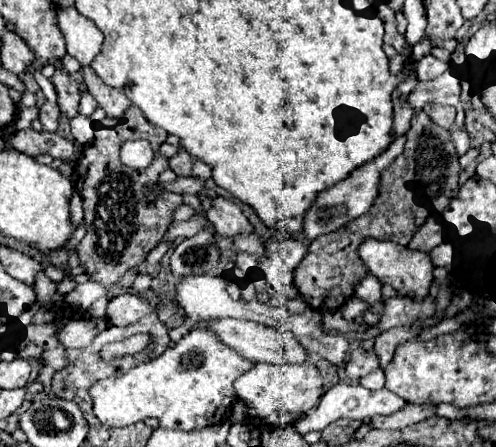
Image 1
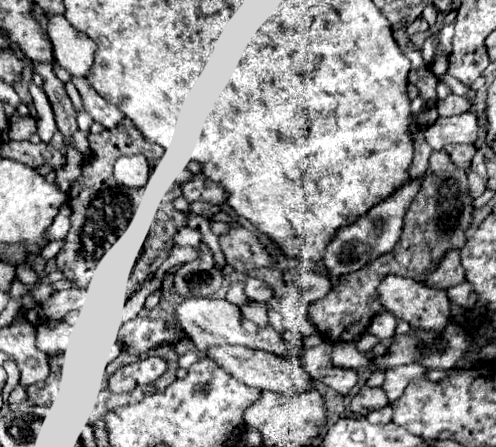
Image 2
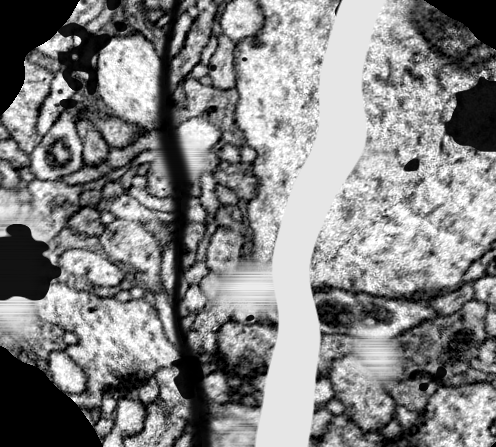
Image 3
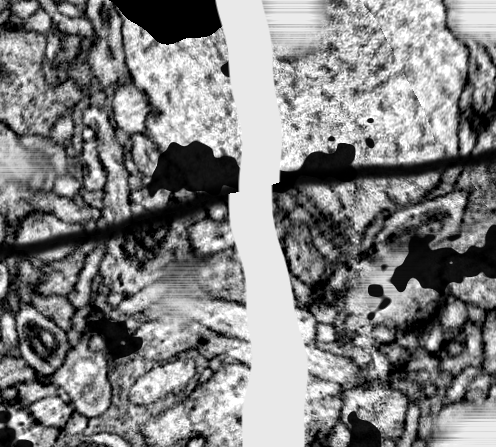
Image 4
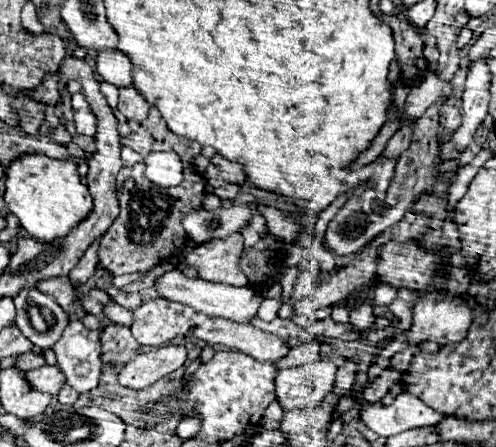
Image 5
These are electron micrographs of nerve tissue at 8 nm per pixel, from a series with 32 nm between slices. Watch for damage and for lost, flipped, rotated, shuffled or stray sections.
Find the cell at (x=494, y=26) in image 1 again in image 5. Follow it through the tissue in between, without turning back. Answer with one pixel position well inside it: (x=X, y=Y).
(x=475, y=102)

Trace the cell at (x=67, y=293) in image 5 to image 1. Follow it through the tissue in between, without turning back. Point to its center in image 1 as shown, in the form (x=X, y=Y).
(x=17, y=264)

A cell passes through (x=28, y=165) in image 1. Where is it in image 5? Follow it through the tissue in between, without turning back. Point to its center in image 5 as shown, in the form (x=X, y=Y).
(x=47, y=196)

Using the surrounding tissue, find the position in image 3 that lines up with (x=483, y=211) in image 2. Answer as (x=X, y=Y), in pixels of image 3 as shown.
(x=482, y=377)

